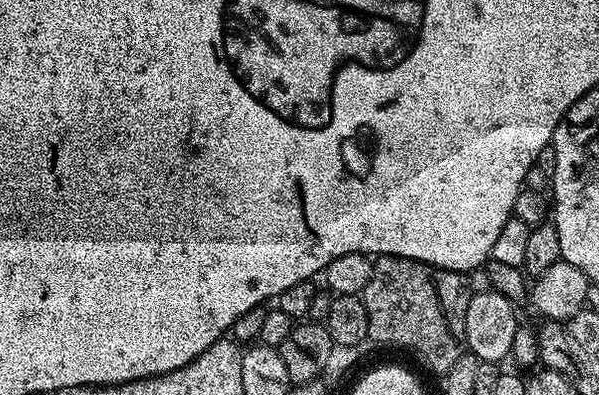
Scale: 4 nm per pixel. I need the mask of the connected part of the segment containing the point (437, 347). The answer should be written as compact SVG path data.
M383 254L374 258L374 271L372 272L372 280L368 280L368 288L364 288L364 292L360 296L367 309L368 314L368 332L369 341L383 342L386 346L399 346L402 350L411 350L412 353L418 354L418 358L430 370L435 370L438 376L445 375L448 368L452 368L452 364L456 364L456 360L460 360L460 356L464 352L466 346L465 338L465 317L467 315L468 302L471 298L471 290L467 279L463 277L459 271L445 270L444 268L436 268L432 264L424 264L420 260L412 260L411 258L401 258L400 256L388 256Z

